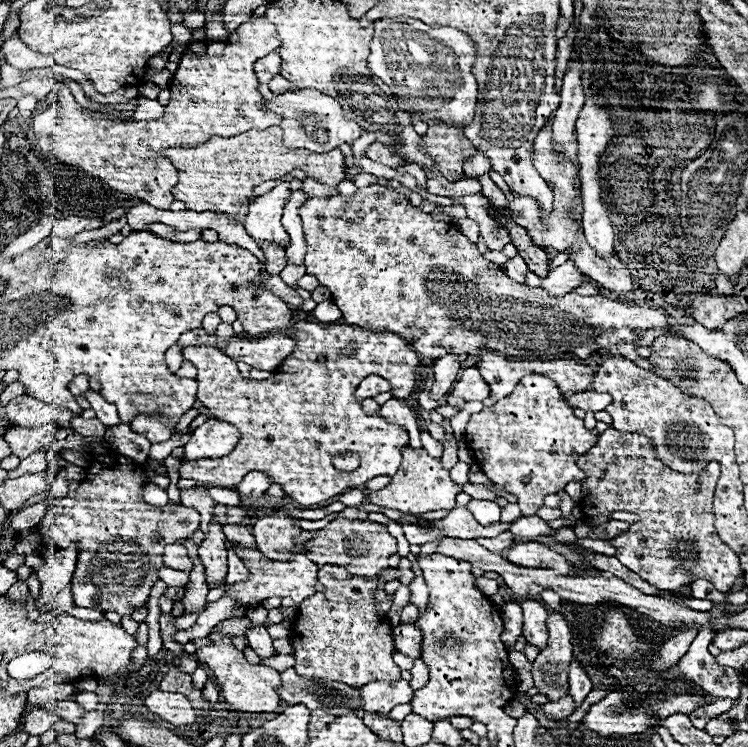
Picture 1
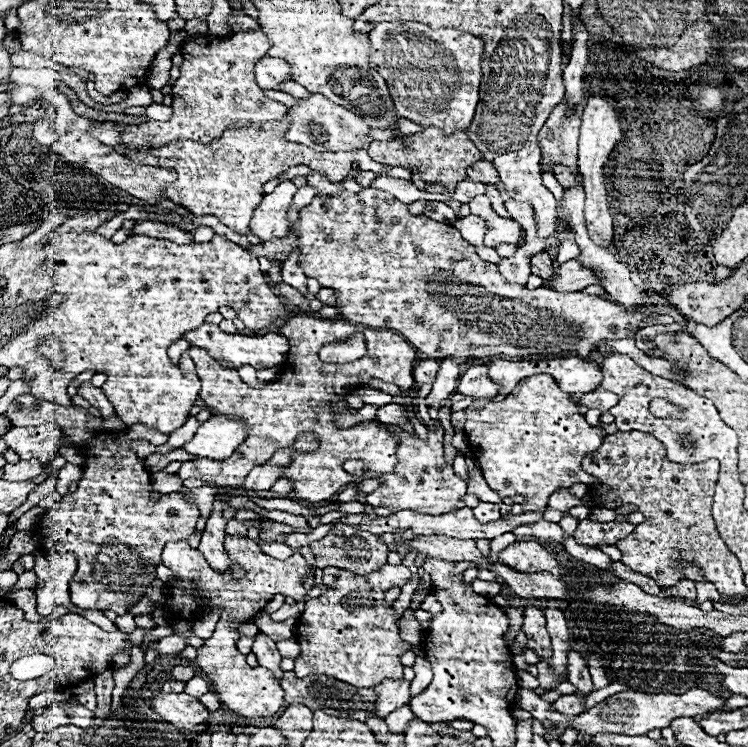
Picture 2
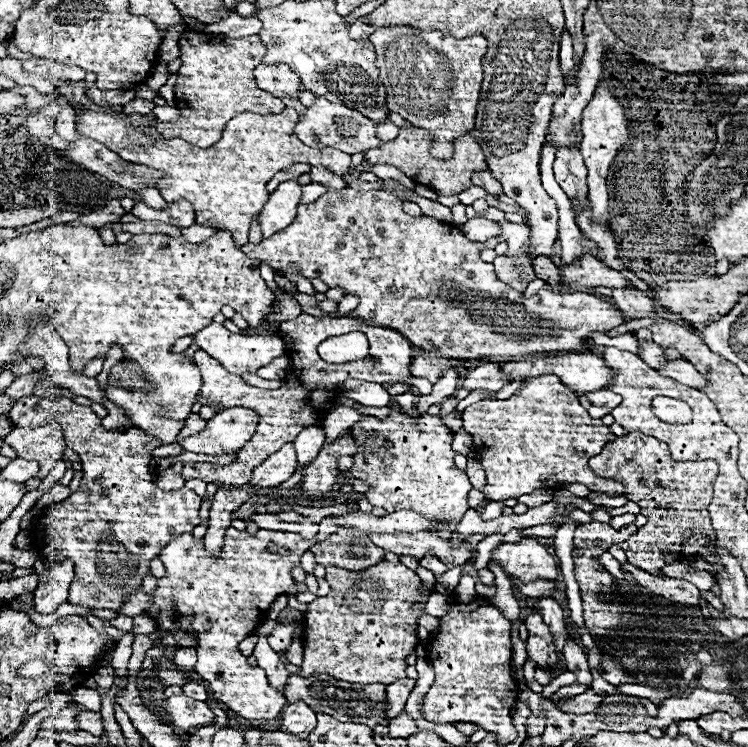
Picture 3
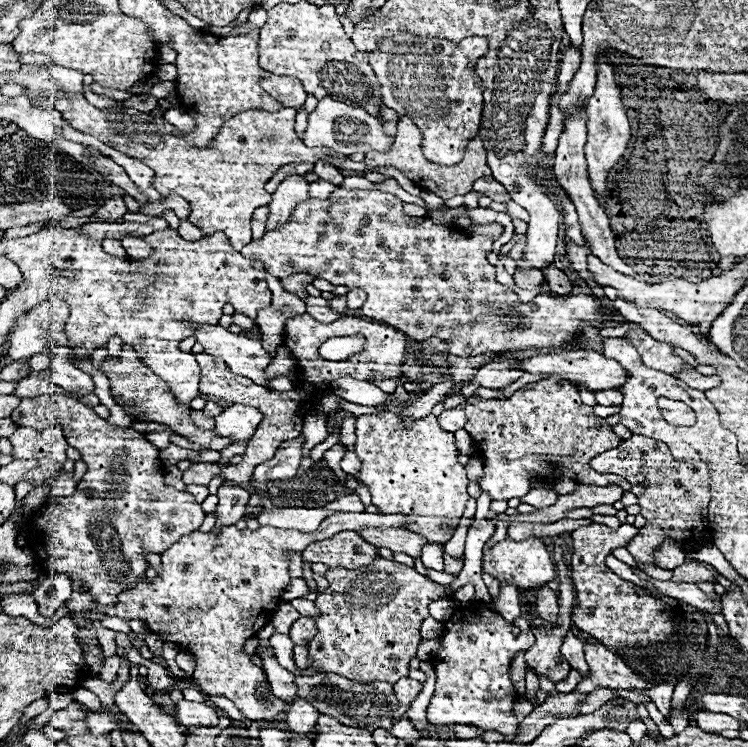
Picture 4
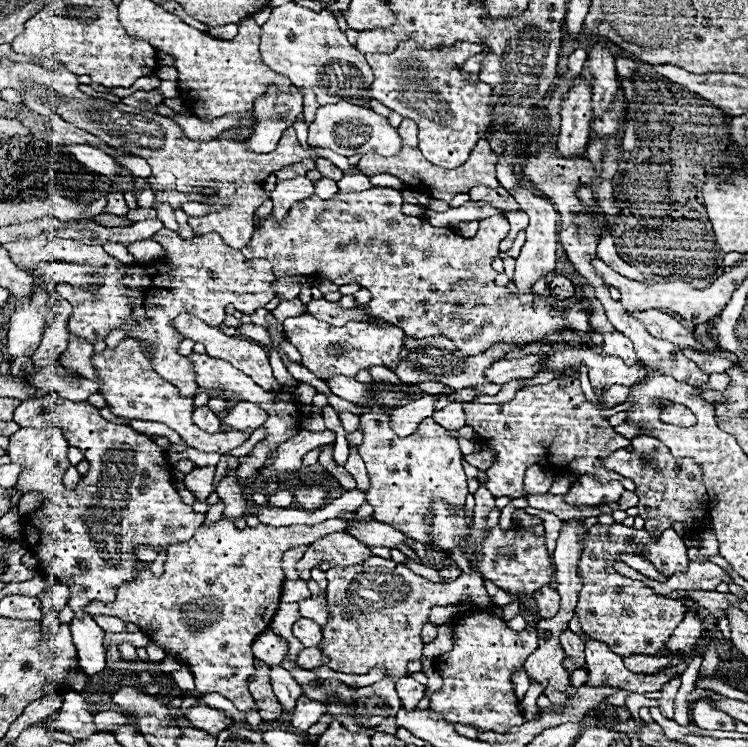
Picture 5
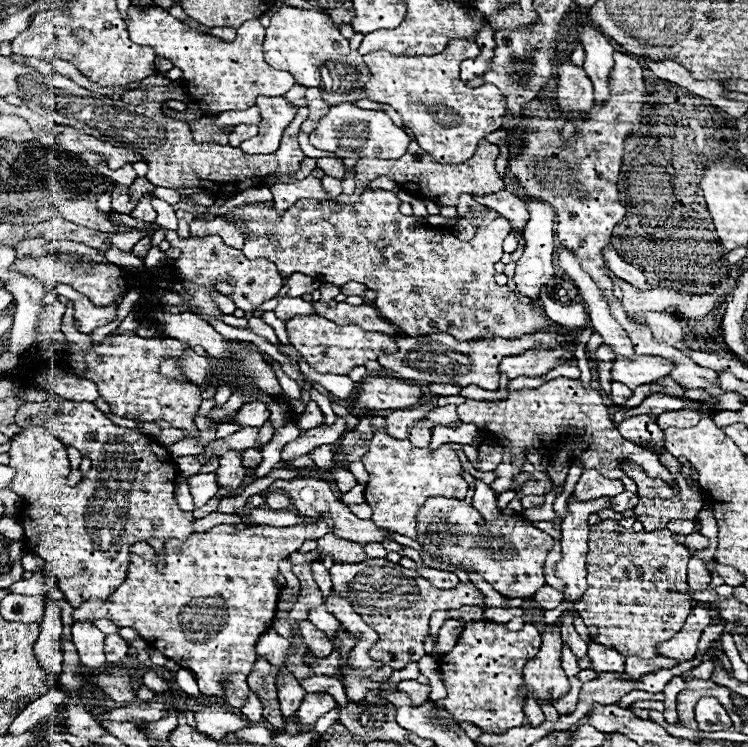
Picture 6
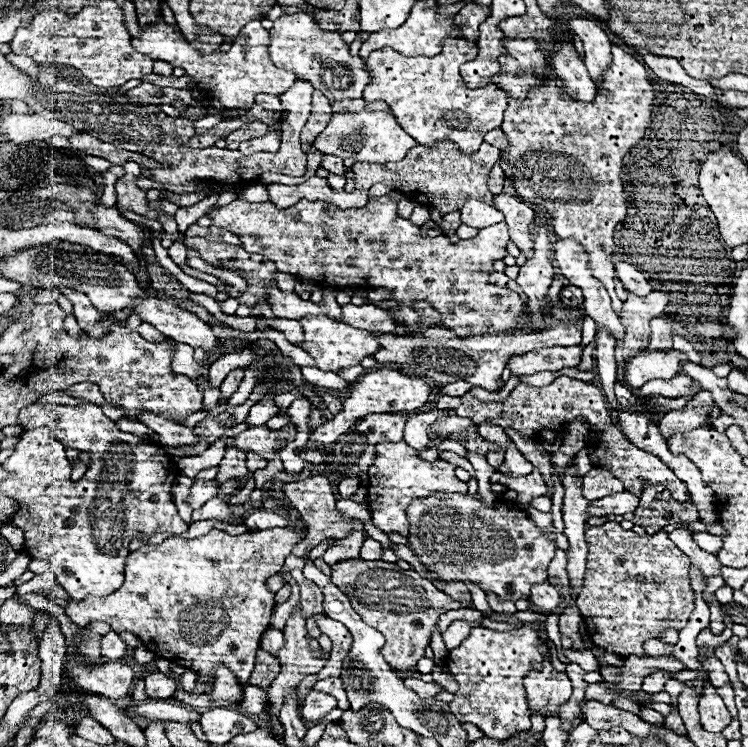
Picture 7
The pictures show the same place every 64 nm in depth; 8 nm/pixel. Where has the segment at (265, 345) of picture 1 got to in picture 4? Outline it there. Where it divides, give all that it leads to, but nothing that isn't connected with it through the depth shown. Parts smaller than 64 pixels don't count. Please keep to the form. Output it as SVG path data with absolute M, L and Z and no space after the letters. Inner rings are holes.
M220 324L198 326L194 336L210 356L224 360L236 374L246 376L260 386L268 386L270 378L266 378L264 370L270 364L270 354L264 350L262 340L246 334L232 334Z

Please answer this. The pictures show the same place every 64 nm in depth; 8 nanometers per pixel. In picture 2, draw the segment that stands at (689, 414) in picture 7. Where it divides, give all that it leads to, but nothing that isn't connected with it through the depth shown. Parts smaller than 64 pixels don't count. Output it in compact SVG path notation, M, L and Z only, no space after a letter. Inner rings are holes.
M664 398L652 400L650 402L650 410L652 410L652 414L656 414L660 418L668 418L668 416L676 416L678 418L678 416L682 416L680 408L676 404L672 404L670 400L664 400Z

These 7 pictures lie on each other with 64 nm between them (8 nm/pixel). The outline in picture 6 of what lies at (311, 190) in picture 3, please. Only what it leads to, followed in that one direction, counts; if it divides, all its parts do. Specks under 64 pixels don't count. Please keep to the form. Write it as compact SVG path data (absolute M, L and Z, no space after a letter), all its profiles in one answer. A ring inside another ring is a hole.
M324 176L324 178L322 178L322 184L324 184L324 188L328 190L330 196L342 194L342 180L338 180L338 178L334 178L334 176Z

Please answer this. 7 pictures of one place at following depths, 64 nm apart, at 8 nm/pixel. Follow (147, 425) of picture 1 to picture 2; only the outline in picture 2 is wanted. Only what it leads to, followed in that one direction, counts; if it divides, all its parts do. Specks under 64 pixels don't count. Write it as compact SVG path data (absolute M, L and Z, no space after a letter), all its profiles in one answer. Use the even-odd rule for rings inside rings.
M30 394L18 396L8 406L6 416L14 426L2 438L6 440L8 448L12 448L24 460L38 458L44 468L48 468L60 450L62 430L74 448L90 450L80 452L86 456L86 464L78 490L66 494L56 508L46 511L40 526L37 526L37 534L44 537L54 552L72 552L78 558L78 570L70 582L70 602L74 606L82 610L112 610L120 616L126 614L128 606L144 596L144 588L150 584L148 580L156 578L154 570L160 562L160 552L166 542L188 538L196 530L200 516L198 506L184 498L186 492L160 494L160 500L152 500L152 474L144 460L136 458L136 454L130 450L134 440L148 440L150 444L160 446L168 438L140 424L130 426L122 438L114 434L92 434L86 424L94 416L90 416L86 408L62 404L58 408L56 402L44 402ZM56 414L60 416L60 426L50 422L56 420ZM104 556L106 560L96 560Z

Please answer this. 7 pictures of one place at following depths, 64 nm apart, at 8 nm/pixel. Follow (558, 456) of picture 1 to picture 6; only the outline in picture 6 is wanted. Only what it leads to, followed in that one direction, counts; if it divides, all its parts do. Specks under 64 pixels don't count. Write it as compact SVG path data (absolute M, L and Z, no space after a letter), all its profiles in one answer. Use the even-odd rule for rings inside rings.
M560 376L544 383L542 386L529 389L523 388L512 392L510 398L501 401L466 400L458 406L458 416L466 424L476 424L478 428L488 428L490 432L506 438L512 442L512 448L504 448L504 460L498 464L496 482L492 482L492 490L496 494L502 494L506 490L516 490L512 486L512 480L516 474L520 474L520 466L526 462L528 446L534 450L544 452L546 456L554 456L556 450L570 438L574 438L570 432L576 430L580 434L582 444L578 446L578 452L574 452L576 460L584 462L584 468L596 468L606 478L620 480L626 490L638 492L636 482L626 476L626 472L620 468L622 462L638 464L650 478L662 478L670 486L676 486L676 478L670 474L666 466L660 464L658 454L640 448L628 440L624 440L614 426L608 406L604 404L604 396L596 388L584 388L580 380L570 380ZM510 458L516 458L510 462Z

